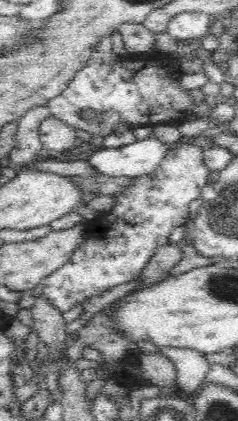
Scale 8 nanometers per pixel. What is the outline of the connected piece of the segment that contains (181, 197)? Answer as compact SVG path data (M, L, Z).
M184 144L182 147L167 150L154 172L131 179L124 190L112 196L114 207L110 211L99 213L94 219L89 220L84 226L85 238L78 244L70 260L62 268L44 278L32 294L35 297L38 294L45 294L60 310L68 312L72 308L84 308L86 300L138 278L140 270L148 264L157 248L169 243L168 236L172 230L186 223L189 216L188 206L190 202L200 198L202 188L206 186L207 178L210 178L208 174L208 169L202 165L202 150L198 145Z

